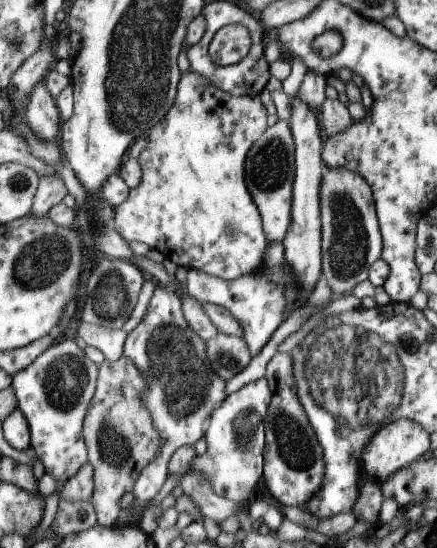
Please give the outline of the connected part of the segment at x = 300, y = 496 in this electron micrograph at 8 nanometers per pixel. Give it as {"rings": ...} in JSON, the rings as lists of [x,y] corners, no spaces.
{"rings":[[[277,352],[266,367],[265,379],[272,398],[263,420],[265,445],[263,450],[263,479],[272,500],[284,506],[306,507],[321,487],[324,476],[323,452],[306,418],[295,389],[293,362],[287,353]]]}

